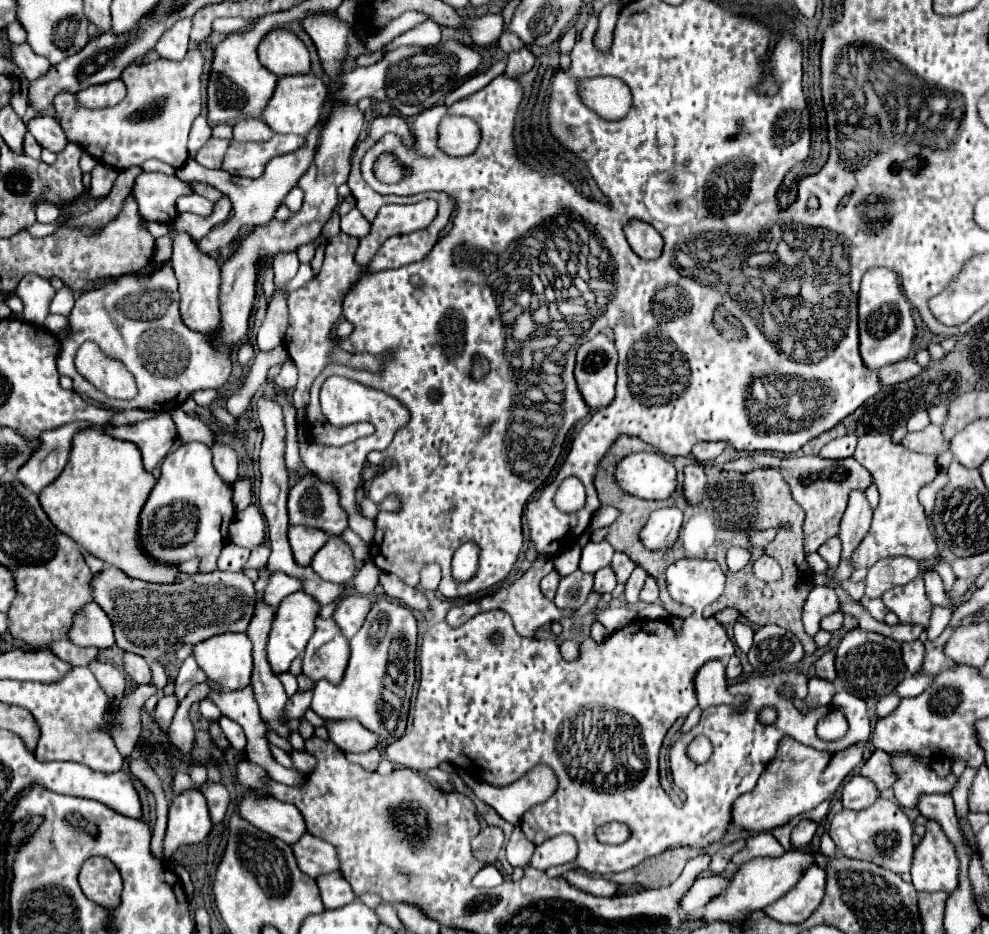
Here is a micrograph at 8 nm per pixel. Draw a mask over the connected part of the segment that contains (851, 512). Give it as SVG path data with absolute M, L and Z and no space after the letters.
M853 490L849 494L849 506L845 510L845 516L841 520L841 530L839 530L839 536L841 536L841 542L843 542L843 554L841 554L841 564L837 568L837 572L833 574L835 582L845 582L853 568L851 564L847 564L851 552L857 548L859 540L863 540L863 536L867 534L871 526L871 506L869 506L869 500L865 496L863 490Z

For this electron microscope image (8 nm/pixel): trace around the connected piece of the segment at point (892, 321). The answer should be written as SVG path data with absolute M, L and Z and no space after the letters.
M871 268L865 272L859 290L859 352L865 368L879 370L881 366L905 360L915 338L915 322L911 304L903 296L897 274L889 268Z

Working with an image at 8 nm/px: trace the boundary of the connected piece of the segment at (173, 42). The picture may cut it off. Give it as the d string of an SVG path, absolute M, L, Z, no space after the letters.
M191 18L175 22L175 26L159 38L155 46L157 54L165 60L183 60L189 50L189 32L191 32Z

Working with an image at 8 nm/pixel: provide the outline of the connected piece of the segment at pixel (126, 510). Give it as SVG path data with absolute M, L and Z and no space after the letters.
M123 410L115 412L111 422L103 426L79 430L73 436L71 456L65 470L53 484L41 490L39 500L55 528L73 538L85 552L121 568L131 578L167 584L173 582L179 574L177 566L151 564L151 560L145 560L147 556L139 552L139 538L135 536L139 526L139 512L151 488L155 486L155 478L143 468L139 448L135 444L121 442L107 434L107 428L111 426L135 424L151 416L155 414L143 410Z

